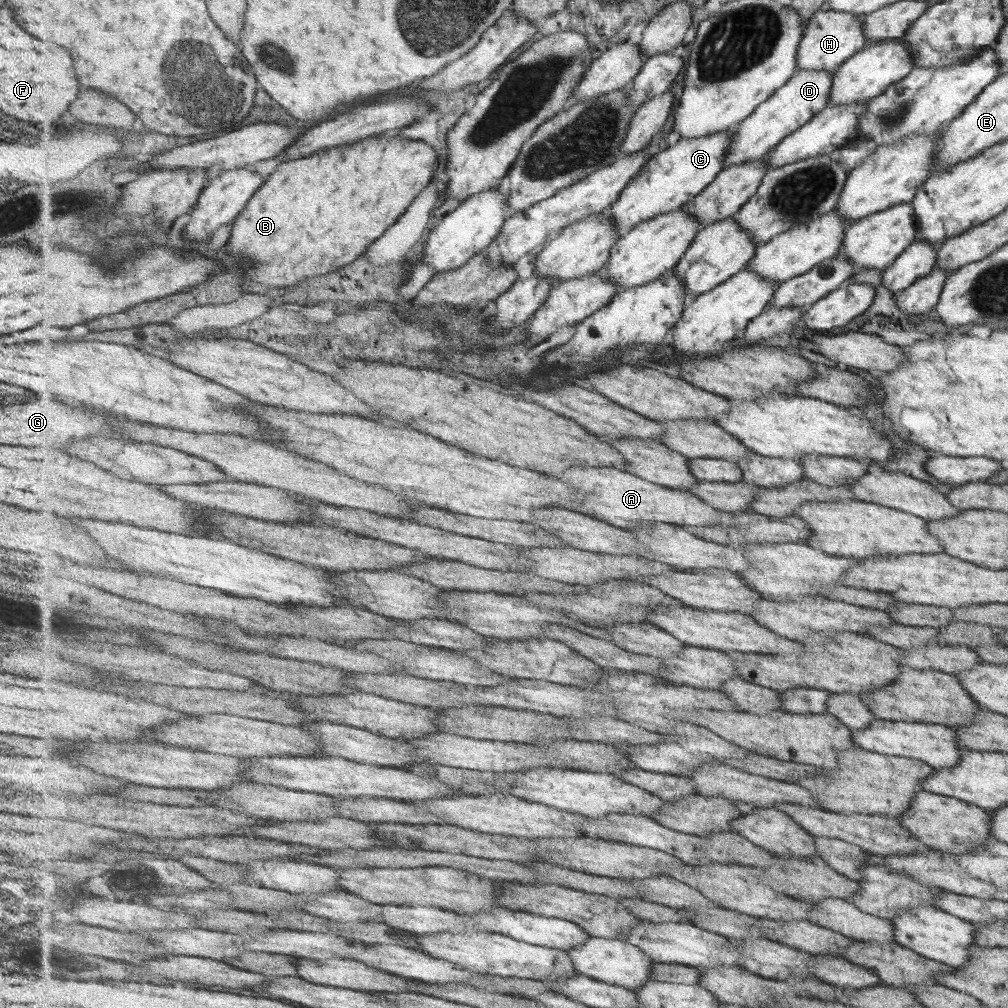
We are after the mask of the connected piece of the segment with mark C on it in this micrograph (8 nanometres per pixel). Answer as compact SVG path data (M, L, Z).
M736 128L722 130L703 138L674 138L667 150L659 151L654 157L649 158L640 173L632 178L632 181L623 189L620 197L610 206L612 211L610 218L616 222L618 232L621 235L625 234L625 232L637 228L637 225L642 222L657 218L660 214L684 208L697 195L703 193L716 180L717 175L726 168L726 154L730 151L729 147L732 146L734 129Z

